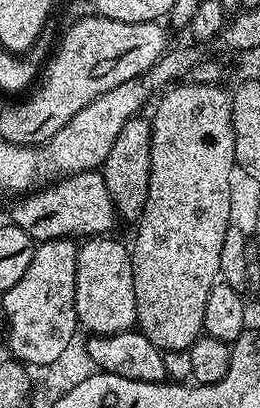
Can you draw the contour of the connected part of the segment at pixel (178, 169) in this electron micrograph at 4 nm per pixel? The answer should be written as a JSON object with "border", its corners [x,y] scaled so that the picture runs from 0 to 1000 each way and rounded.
{"border":[[[735,199],[727,206],[685,206],[665,216],[635,223],[604,243],[588,262],[592,279],[577,289],[577,311],[585,314],[585,422],[569,441],[569,500],[554,500],[554,520],[523,547],[531,576],[508,593],[508,630],[515,637],[515,703],[523,706],[523,765],[531,784],[527,806],[585,843],[600,843],[608,855],[635,863],[642,858],[708,858],[727,860],[731,848],[781,826],[785,811],[785,752],[800,748],[800,716],[815,716],[823,694],[842,689],[846,674],[846,608],[862,600],[862,578],[888,551],[881,534],[881,451],[877,431],[908,404],[900,375],[908,373],[908,343],[900,341],[900,297],[892,294],[892,265],[900,245],[881,218],[850,221],[850,208],[808,208],[800,203],[754,203]]]}

